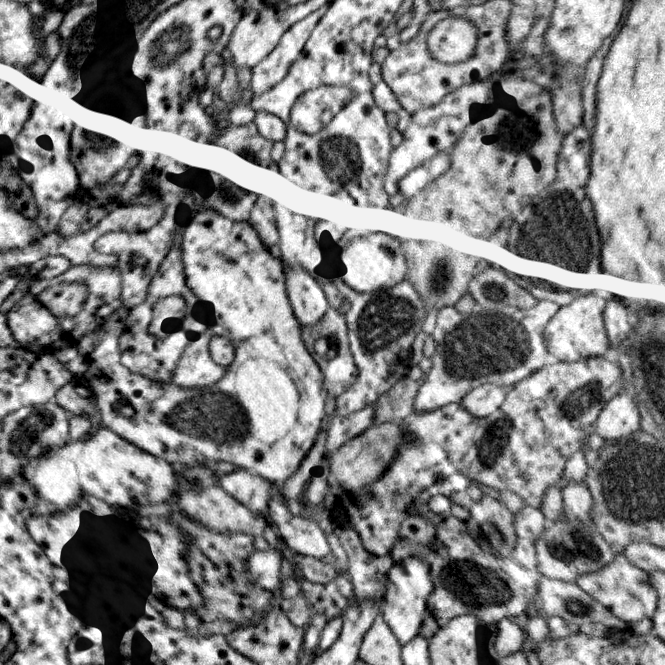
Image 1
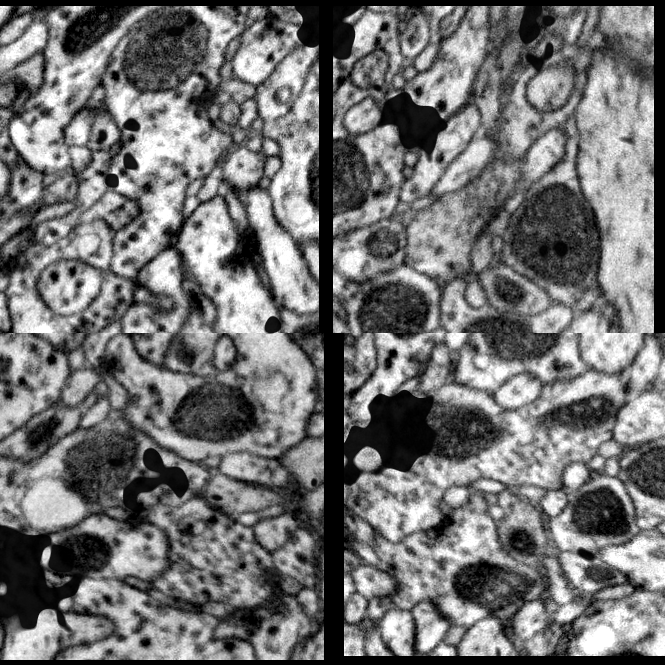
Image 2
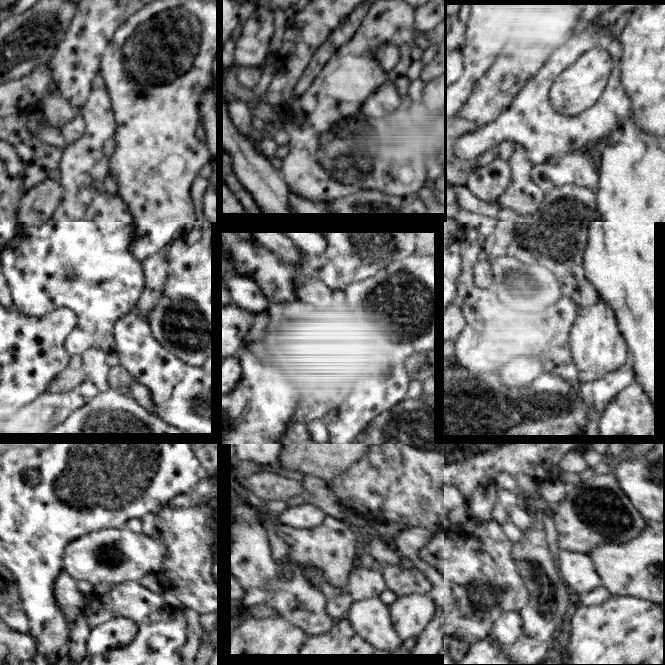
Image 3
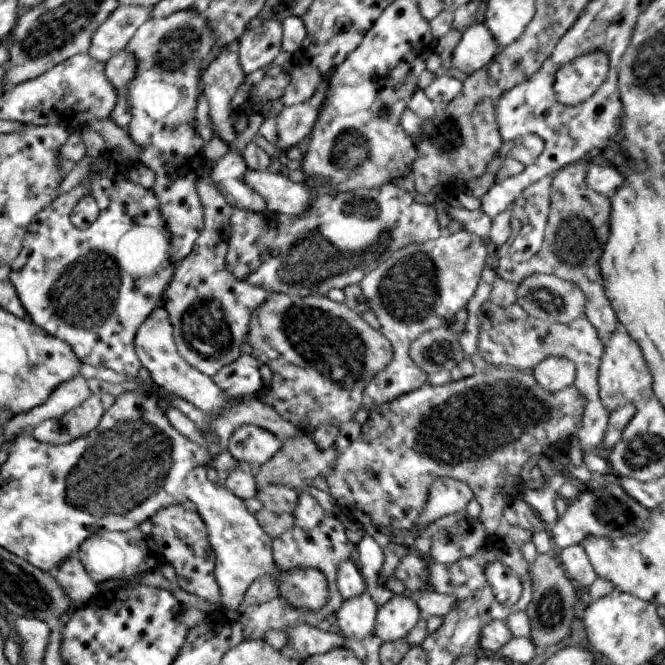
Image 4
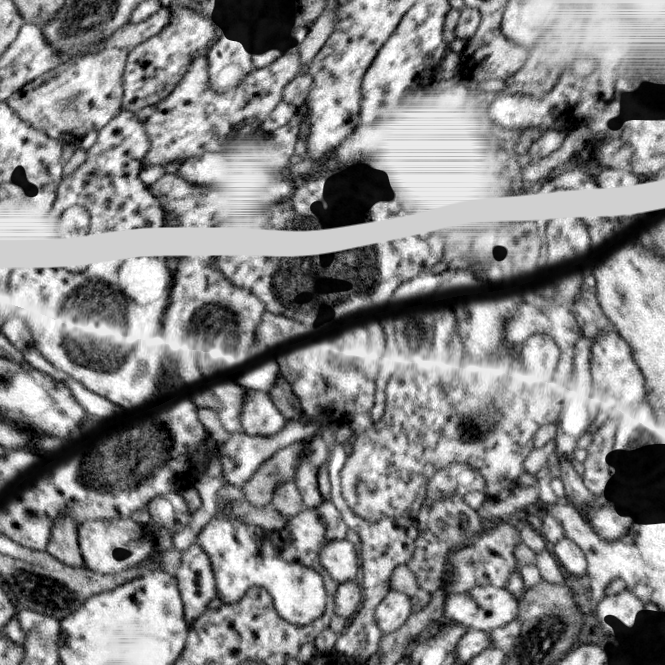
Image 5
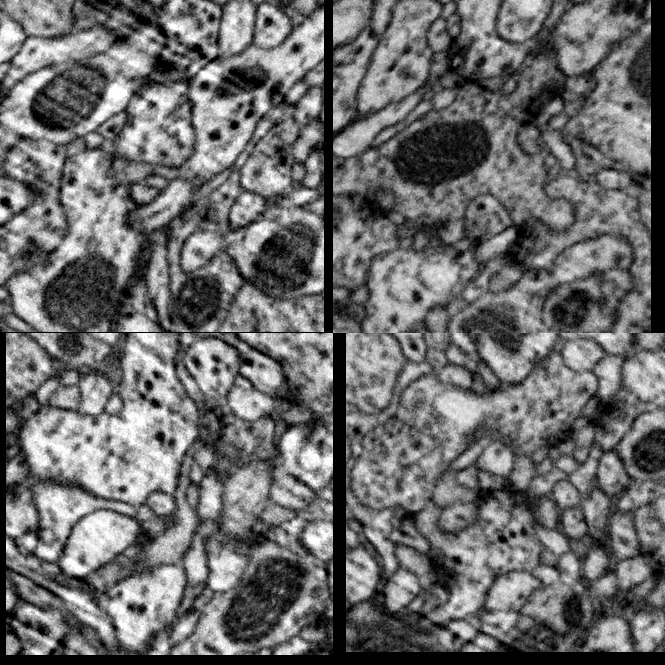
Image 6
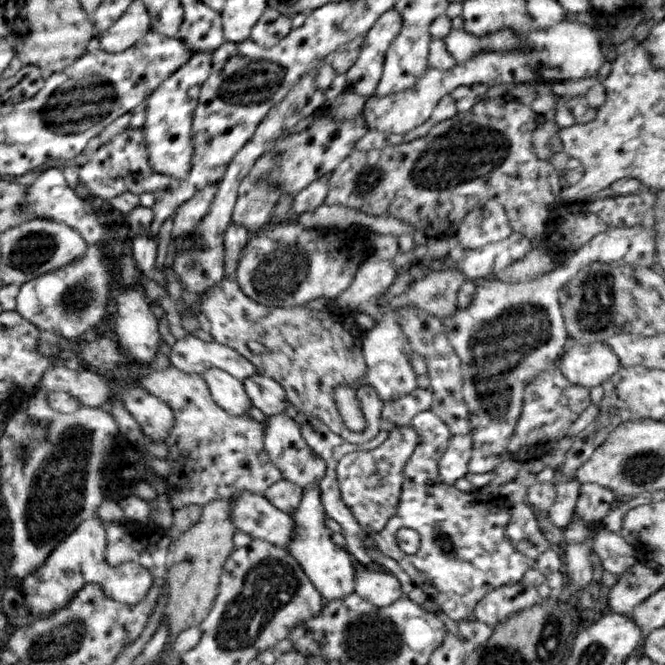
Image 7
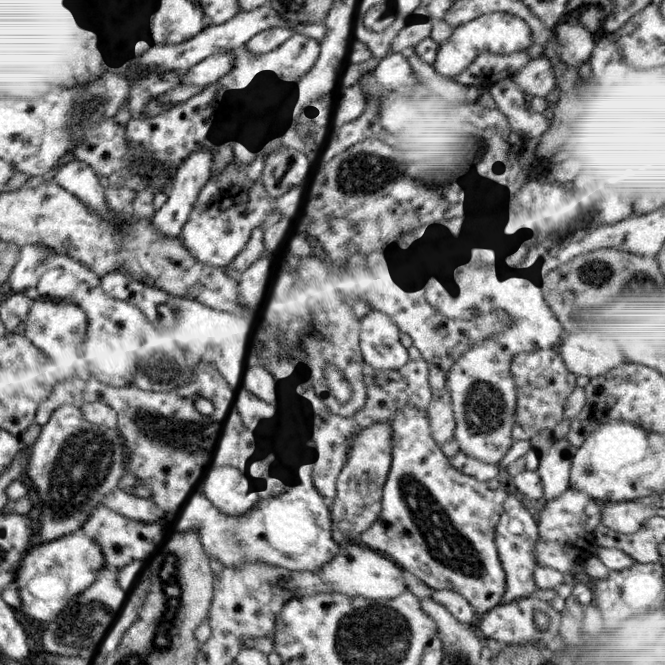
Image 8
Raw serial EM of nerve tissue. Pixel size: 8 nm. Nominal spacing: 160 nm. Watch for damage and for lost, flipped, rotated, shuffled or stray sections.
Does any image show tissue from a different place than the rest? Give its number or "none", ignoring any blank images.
none

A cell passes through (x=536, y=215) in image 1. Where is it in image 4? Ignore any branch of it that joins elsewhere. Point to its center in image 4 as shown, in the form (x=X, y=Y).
(x=578, y=220)

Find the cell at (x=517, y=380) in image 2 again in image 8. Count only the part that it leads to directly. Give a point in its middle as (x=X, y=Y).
(x=589, y=354)

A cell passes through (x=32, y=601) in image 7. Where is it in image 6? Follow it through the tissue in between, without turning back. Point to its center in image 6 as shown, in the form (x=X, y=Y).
(x=99, y=538)

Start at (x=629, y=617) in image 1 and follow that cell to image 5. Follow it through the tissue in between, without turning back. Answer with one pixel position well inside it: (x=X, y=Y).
(x=664, y=561)

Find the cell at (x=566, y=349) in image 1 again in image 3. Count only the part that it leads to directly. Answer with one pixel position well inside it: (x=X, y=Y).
(x=597, y=349)

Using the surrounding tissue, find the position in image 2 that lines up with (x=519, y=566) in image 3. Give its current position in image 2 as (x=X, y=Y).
(x=529, y=561)

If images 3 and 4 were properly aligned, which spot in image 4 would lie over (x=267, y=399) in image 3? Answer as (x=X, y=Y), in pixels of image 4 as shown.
(x=277, y=388)

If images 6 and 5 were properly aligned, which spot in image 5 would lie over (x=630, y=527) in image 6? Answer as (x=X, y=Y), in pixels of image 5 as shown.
(x=612, y=545)

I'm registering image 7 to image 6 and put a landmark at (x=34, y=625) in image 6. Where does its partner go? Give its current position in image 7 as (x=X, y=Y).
(x=32, y=646)

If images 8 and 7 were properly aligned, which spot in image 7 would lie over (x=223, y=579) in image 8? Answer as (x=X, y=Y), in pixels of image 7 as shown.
(x=231, y=586)

